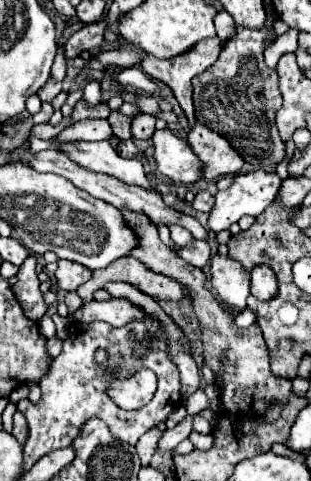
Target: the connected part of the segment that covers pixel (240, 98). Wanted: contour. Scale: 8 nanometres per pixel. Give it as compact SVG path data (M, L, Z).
M237 26L237 32L231 40L223 44L223 50L213 66L193 78L193 100L195 100L195 116L197 122L203 122L223 138L231 142L231 146L243 156L243 160L255 168L271 170L285 158L285 144L279 138L275 126L275 112L281 108L281 94L279 94L279 76L277 70L267 68L263 62L265 42L273 40L277 34L269 28L251 30L247 26Z

